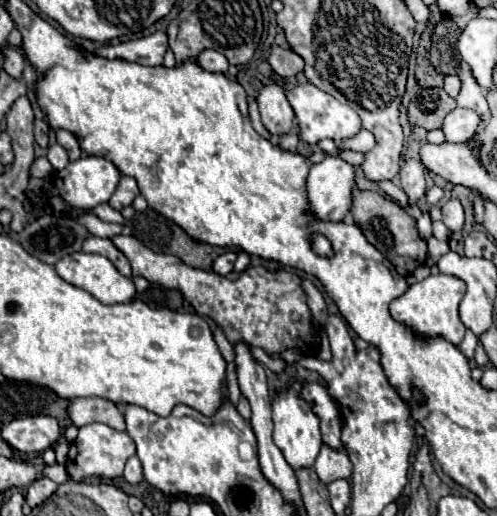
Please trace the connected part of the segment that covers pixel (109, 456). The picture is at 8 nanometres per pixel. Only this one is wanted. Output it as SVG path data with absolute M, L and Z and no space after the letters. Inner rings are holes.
M105 423L83 425L79 429L77 439L71 443L71 449L67 455L67 473L73 481L83 481L85 477L91 477L91 475L115 479L123 475L123 465L131 455L135 455L135 443L127 435L127 431L111 429Z

